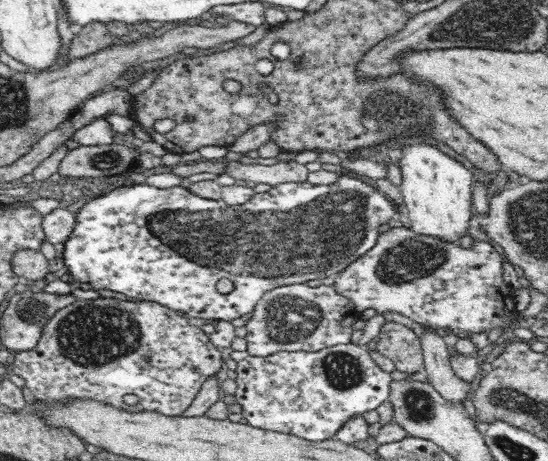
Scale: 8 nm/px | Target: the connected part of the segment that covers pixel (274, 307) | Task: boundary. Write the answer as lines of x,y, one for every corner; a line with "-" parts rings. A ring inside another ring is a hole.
307,283
280,286
263,293
246,321
246,351
251,356
269,356
277,352
317,352
336,344
350,342
351,323
359,318
349,301
331,285
309,287

